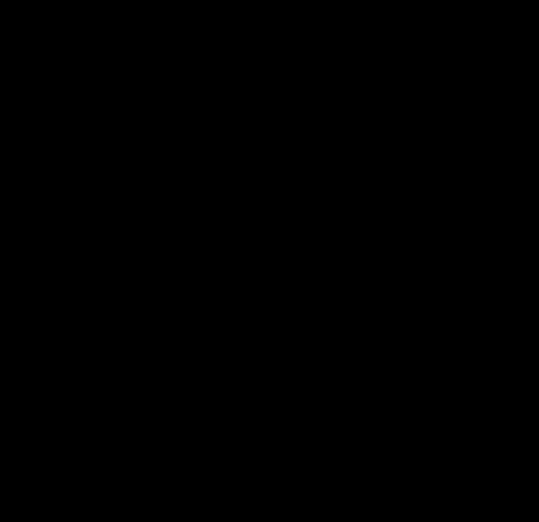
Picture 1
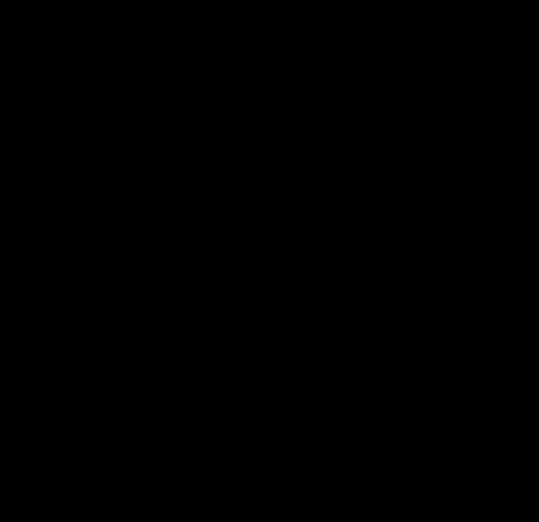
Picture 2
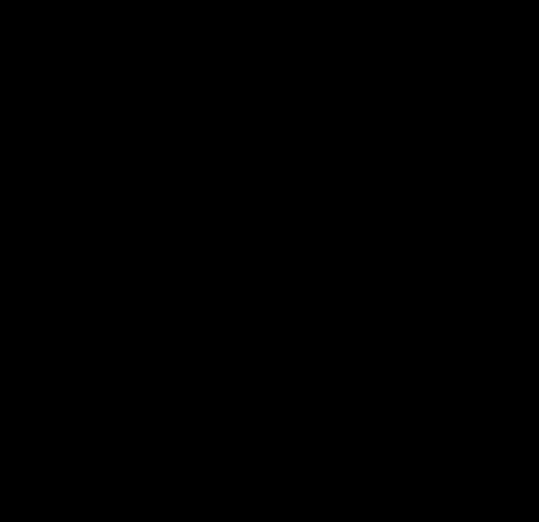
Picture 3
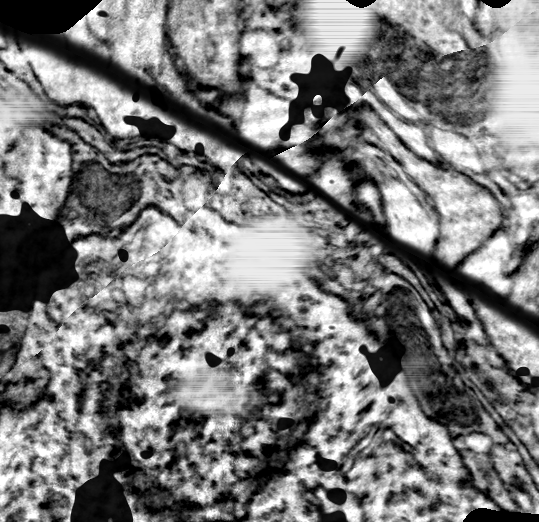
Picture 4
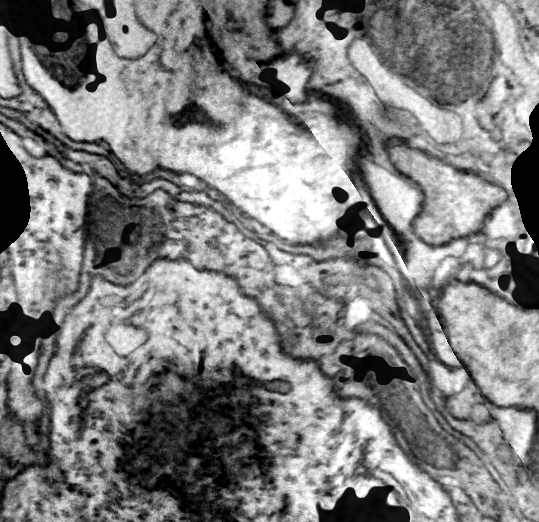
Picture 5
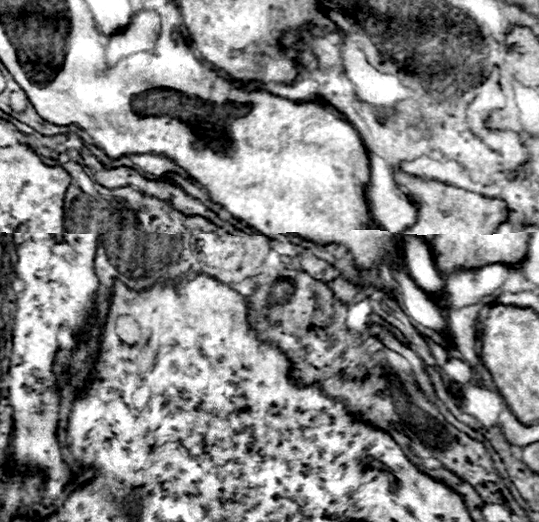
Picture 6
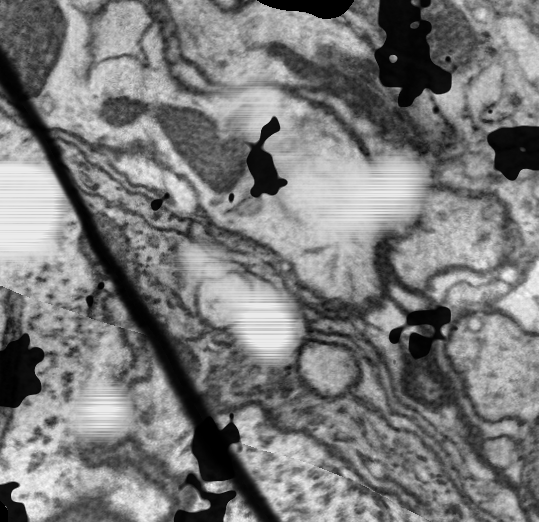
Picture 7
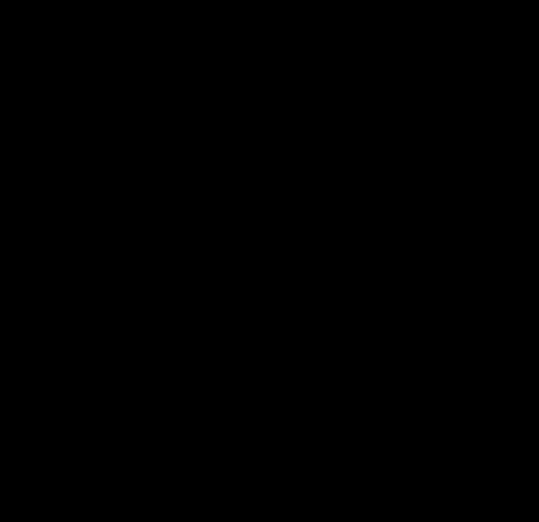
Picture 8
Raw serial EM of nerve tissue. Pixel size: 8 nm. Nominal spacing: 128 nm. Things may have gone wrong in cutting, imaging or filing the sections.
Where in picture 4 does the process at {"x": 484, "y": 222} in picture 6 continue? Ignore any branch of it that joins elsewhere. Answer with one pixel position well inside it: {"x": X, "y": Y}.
{"x": 469, "y": 215}

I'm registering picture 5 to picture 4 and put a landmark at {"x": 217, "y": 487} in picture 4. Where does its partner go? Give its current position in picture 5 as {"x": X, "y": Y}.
{"x": 210, "y": 518}

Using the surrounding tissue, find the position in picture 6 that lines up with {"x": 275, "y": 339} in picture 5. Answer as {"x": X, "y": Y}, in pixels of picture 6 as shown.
{"x": 282, "y": 325}

